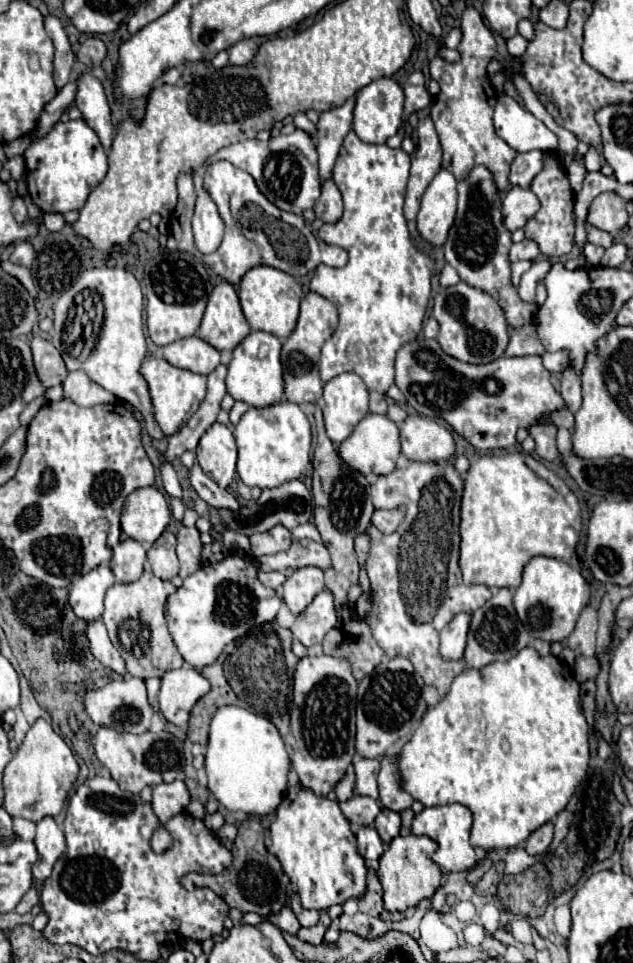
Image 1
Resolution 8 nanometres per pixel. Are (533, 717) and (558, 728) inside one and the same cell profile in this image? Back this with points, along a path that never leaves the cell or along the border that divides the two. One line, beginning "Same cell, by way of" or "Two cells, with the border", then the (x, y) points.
Same cell, by way of (546, 722)

